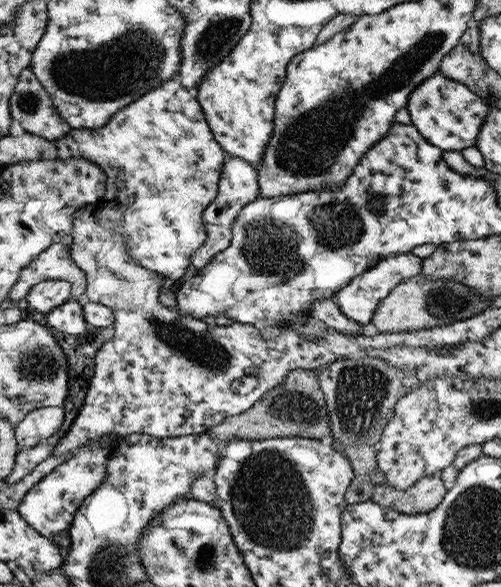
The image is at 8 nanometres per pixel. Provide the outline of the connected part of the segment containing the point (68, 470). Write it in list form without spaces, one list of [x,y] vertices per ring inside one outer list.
[[[117,433],[104,435],[81,446],[77,455],[44,477],[31,490],[20,505],[22,516],[35,529],[45,534],[45,537],[53,538],[65,529],[70,529],[85,501],[93,496],[108,479],[109,464],[121,437],[122,435]]]

